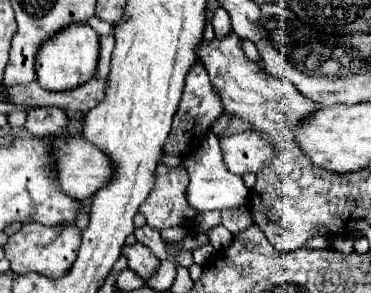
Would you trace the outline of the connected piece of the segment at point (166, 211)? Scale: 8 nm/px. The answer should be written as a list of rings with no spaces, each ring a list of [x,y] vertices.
[[[164,163],[156,169],[154,187],[148,199],[140,205],[140,213],[146,217],[148,225],[154,229],[166,227],[192,227],[194,225],[194,209],[186,205],[186,185],[188,173],[184,167],[172,169]]]

